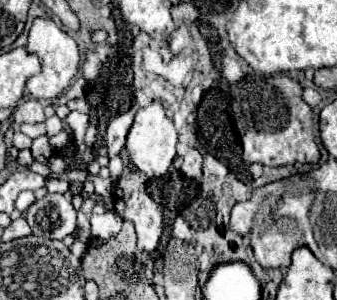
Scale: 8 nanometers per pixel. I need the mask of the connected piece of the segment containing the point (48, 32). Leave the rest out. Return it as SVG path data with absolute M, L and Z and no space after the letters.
M37 18L31 26L31 32L29 32L29 44L27 44L27 50L37 54L41 58L41 72L37 76L33 76L29 82L27 82L27 92L41 100L41 98L57 98L75 78L77 70L79 70L79 64L81 64L81 56L79 56L79 46L77 42L65 32L61 30L51 18Z

